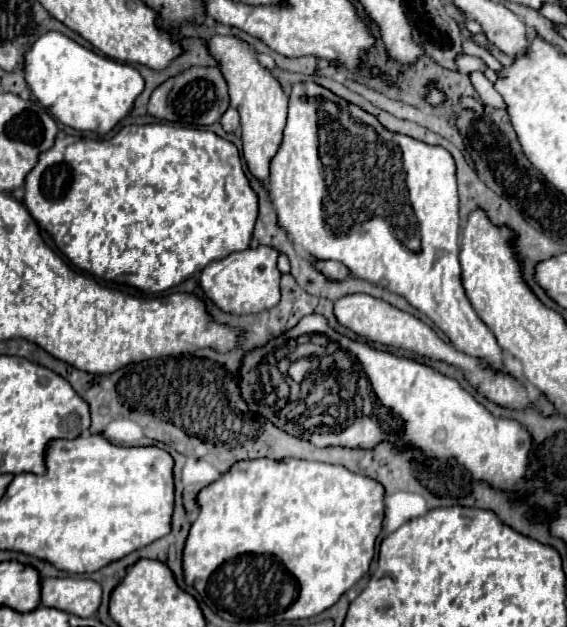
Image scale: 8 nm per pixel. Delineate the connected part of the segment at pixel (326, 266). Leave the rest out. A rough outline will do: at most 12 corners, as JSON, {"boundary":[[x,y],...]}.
{"boundary":[[312,260],[330,282],[344,282],[350,270],[342,262]]}

